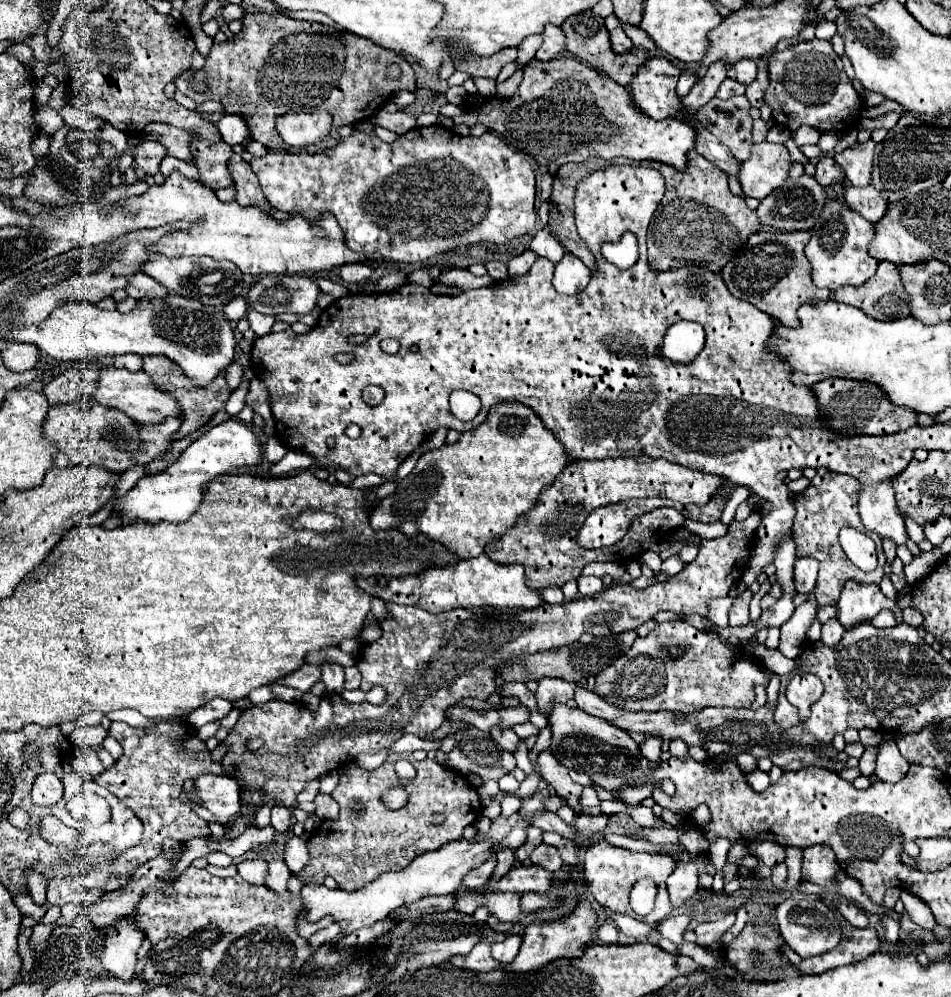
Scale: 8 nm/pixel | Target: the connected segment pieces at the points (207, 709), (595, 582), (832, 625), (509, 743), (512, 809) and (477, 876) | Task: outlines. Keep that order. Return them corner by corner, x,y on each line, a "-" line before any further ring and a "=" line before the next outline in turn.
214,699
214,701
198,707
196,711
192,711
186,719
188,719
190,725
202,727
202,725
206,725
206,723
224,719
230,711
232,711
232,703
230,703
230,701
226,701
226,699
=
580,577
578,579
578,591
584,597
596,597
604,591
604,583
600,577
=
832,617
830,621
826,621
822,625
822,637
820,637
820,641
824,645
832,647
832,645
838,645
838,641
840,641
842,635
844,635
844,627
840,625
840,621
836,617
=
492,729
490,731
490,735
492,735
492,739
502,747
502,749
506,749
506,751
510,751
510,753
516,753
516,749
518,749
518,745
520,745
520,737
512,731
512,729
=
504,797
500,805
502,805
502,815
504,815
504,817
510,817
512,813
516,813
516,811
520,809
522,801
520,801
518,797
=
492,855
488,861
484,861
484,865
480,865
478,869
472,869
466,877
464,877
464,887
466,889
480,889
488,883
492,869
496,869
496,855

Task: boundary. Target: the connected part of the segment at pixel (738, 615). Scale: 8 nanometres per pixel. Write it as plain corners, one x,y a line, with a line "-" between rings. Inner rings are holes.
746,589
742,595
738,595
734,599
734,605
730,609
730,627
738,627
738,625
748,625
750,615
748,615
748,605
752,601
752,591

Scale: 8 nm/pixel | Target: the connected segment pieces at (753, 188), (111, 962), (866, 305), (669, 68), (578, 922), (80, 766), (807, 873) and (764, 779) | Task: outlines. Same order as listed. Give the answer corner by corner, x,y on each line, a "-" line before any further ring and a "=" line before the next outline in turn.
762,141
752,147
750,159
742,163
738,181
746,197
764,199
788,179
790,167
792,157
786,145
=
132,915
118,923
118,935
106,937
106,949
102,953
104,969
122,981
132,981
136,967
136,953
144,941
144,933
132,925
=
880,261
876,275
864,281
864,285
836,289
834,299
858,307
878,321
894,321
910,315
900,269
890,261
=
652,57
640,67
638,75
630,83
630,93
638,109
656,121
666,117
682,119
686,115
696,115
692,109
684,107
682,97
676,93
676,83
680,77
680,67
666,57
=
580,897
576,909
570,911
566,917
562,917
558,921
550,921
550,923
540,923
540,921
530,923
524,929
524,939
522,939
518,957
512,961
512,965
506,965
504,969
512,969
512,973
520,975
520,973
530,973
530,971
542,969
546,963
552,963
562,957
582,957
584,949
588,945
592,945
596,929
598,929
598,915
596,915
594,907
590,905
590,901
586,897
=
92,747
78,749
76,751
76,757
72,761
72,767
78,773
86,775
86,777
96,777
98,773
104,771
104,767
102,767
102,763
100,763
100,759
98,759
98,755
96,755
96,751
=
810,845
804,849
802,859
802,879
826,887
830,893
836,893
834,877
840,871
836,855
828,845
=
754,769
752,773
746,773
746,781
754,791
766,791
770,785
770,779
762,769

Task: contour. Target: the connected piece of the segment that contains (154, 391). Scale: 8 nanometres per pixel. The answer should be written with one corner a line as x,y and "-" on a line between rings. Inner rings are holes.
102,367
100,379
98,379
98,391
96,391
96,401
124,411
130,415
134,421
146,425
146,423
160,423
164,417
178,417
180,415
180,405
172,401
172,393
160,389
158,385
152,383
152,379
144,371
128,371
128,369
118,369
118,367

